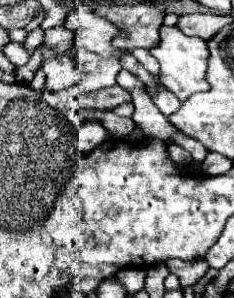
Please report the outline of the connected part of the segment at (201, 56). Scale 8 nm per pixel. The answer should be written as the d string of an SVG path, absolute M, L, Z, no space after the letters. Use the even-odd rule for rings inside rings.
M163 25L159 31L159 43L151 47L151 55L159 61L159 77L165 87L177 97L177 99L187 99L197 91L207 91L209 85L205 81L205 69L207 69L207 43L199 37L189 37L181 33L177 27L167 27Z

